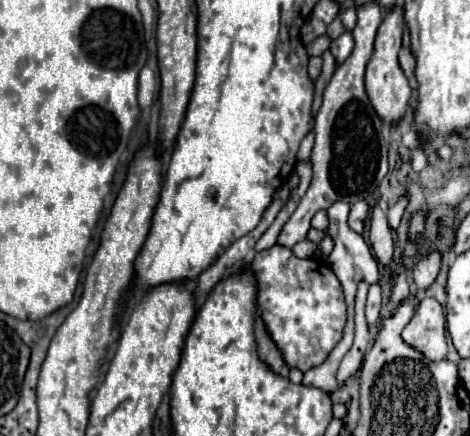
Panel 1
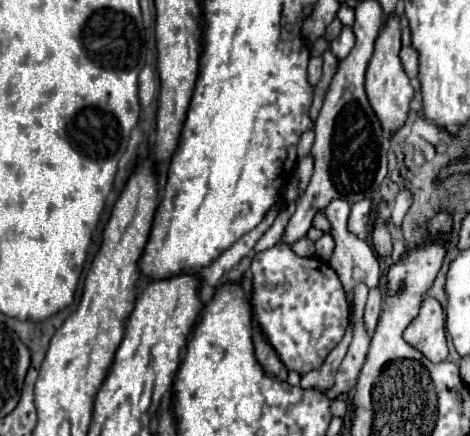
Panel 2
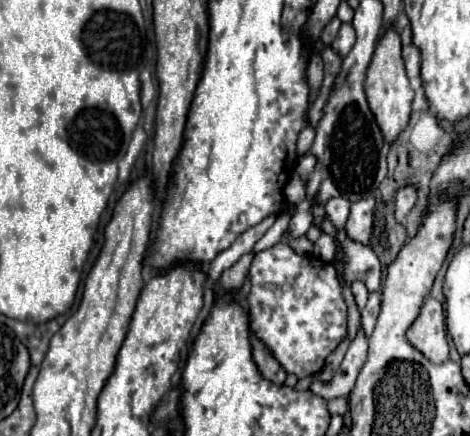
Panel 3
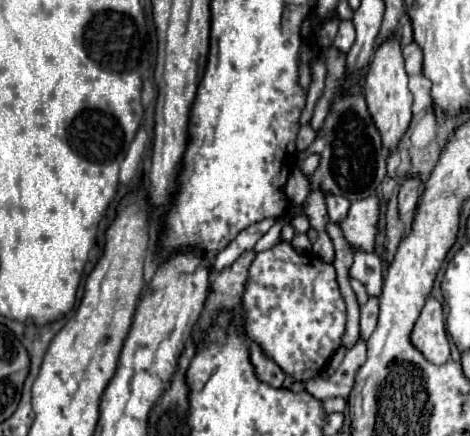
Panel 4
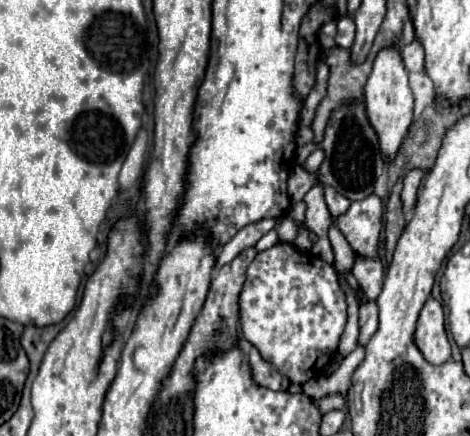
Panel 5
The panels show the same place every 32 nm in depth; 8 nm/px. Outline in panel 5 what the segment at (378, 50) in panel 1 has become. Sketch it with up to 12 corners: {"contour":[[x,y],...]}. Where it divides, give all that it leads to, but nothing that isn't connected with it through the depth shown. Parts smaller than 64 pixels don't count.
{"contour":[[382,48],[364,86],[370,124],[394,158],[414,98],[400,48]]}

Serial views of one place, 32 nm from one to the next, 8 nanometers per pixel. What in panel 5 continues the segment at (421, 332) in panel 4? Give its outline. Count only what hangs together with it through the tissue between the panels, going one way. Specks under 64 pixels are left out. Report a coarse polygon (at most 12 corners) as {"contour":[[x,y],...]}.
{"contour":[[428,298],[414,344],[430,364],[450,358],[442,304]]}

